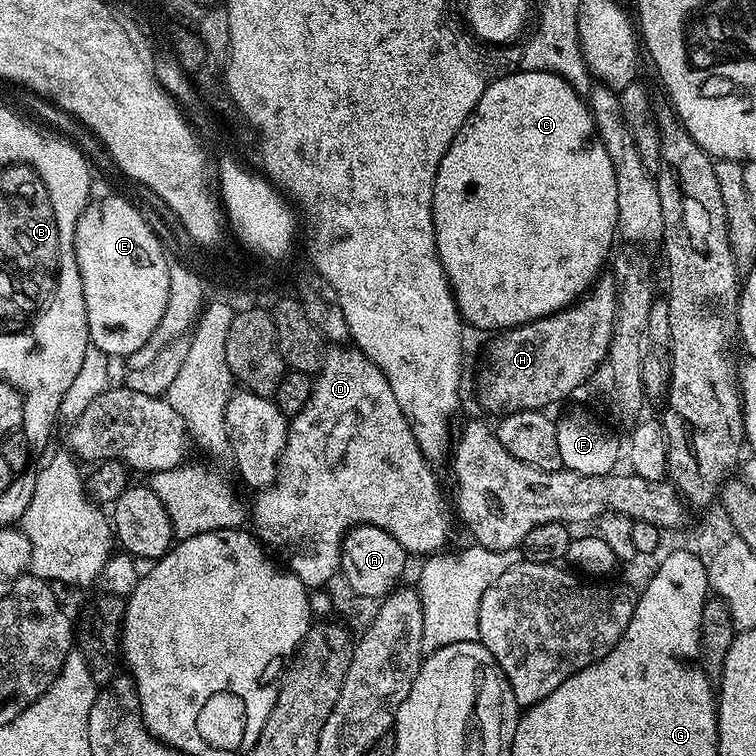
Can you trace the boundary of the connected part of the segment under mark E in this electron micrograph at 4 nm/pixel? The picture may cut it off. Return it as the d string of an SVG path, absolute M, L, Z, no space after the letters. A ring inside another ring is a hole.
M120 194L91 201L76 223L74 250L82 278L82 294L86 298L86 322L91 347L102 350L109 358L127 358L136 350L141 350L142 346L150 343L156 331L161 331L170 294L170 260L164 257L164 248L155 230L148 225L147 218L130 201L123 200Z

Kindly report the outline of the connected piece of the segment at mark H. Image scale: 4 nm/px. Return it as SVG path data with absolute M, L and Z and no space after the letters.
M601 274L576 303L562 311L493 335L496 337L488 344L488 353L480 364L480 377L476 380L481 402L492 412L507 414L544 410L547 404L567 401L571 392L586 383L592 372L609 359L616 295L615 277Z

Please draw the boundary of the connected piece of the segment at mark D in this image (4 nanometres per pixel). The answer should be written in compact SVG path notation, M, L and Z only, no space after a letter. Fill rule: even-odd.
M355 346L329 347L325 351L324 362L320 366L320 371L315 373L309 400L302 406L300 413L291 417L286 446L280 456L280 470L276 474L275 482L269 488L261 488L255 493L256 501L252 504L252 514L250 510L250 518L251 520L253 518L256 522L255 535L283 561L287 571L295 574L304 583L305 588L309 590L323 589L324 583L332 575L335 577L339 573L340 545L344 539L344 533L360 524L378 526L382 530L386 530L386 534L390 534L390 538L398 540L405 553L417 552L420 558L439 553L445 547L443 544L448 540L448 508L444 505L444 496L440 493L439 486L436 485L436 476L432 473L432 468L433 465L422 454L422 450L412 433L412 427L408 425L408 419L404 417L403 410L398 406L398 398L394 398L394 390L390 390L390 382L386 382L380 367Z

